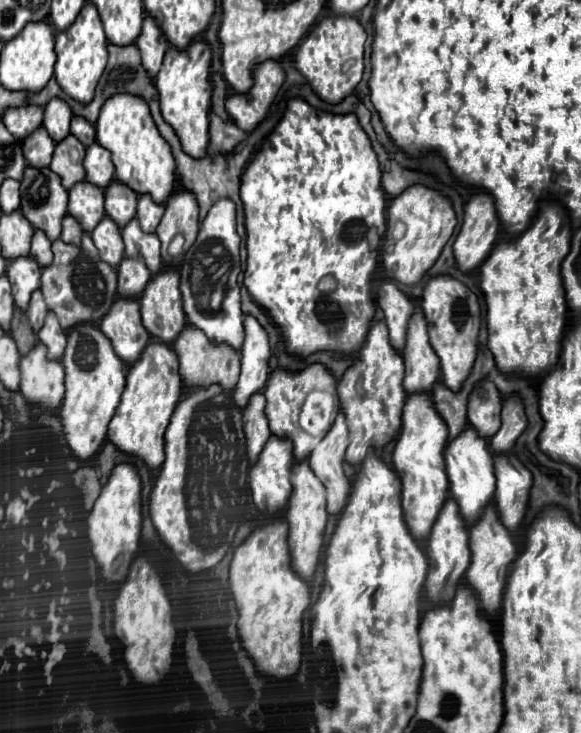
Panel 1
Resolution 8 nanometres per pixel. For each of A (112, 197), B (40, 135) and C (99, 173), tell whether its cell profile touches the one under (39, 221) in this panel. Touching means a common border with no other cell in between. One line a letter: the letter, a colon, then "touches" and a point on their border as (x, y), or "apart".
A: apart
B: touches (37, 167)
C: apart

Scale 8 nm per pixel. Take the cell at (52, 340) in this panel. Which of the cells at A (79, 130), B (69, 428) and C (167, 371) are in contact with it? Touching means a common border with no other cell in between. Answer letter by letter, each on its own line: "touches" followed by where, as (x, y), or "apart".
A: apart
B: touches (65, 346)
C: apart

